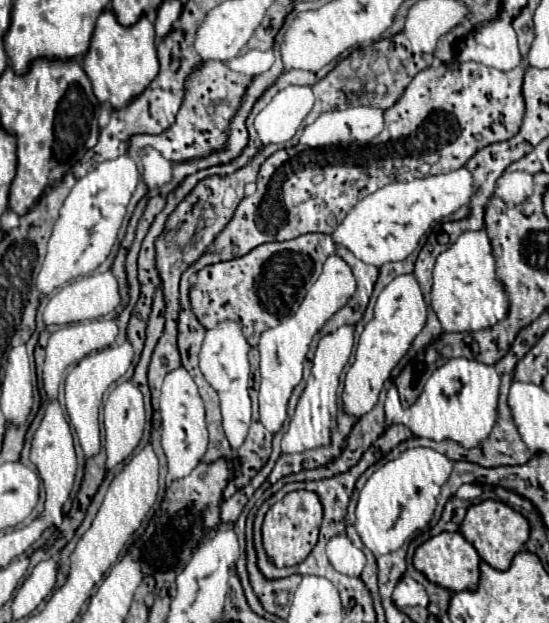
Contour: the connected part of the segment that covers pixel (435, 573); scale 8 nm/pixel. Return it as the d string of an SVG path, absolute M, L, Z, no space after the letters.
M440 533L440 535L428 539L426 543L422 543L414 555L414 567L422 575L426 575L428 581L432 581L434 585L440 585L452 593L478 589L480 563L482 563L480 555L460 533Z

